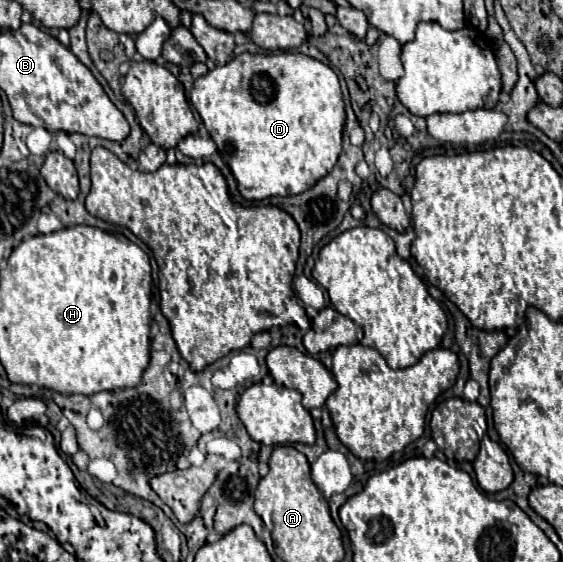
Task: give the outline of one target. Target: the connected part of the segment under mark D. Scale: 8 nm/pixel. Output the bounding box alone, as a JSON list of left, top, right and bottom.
[190,52,344,200]

